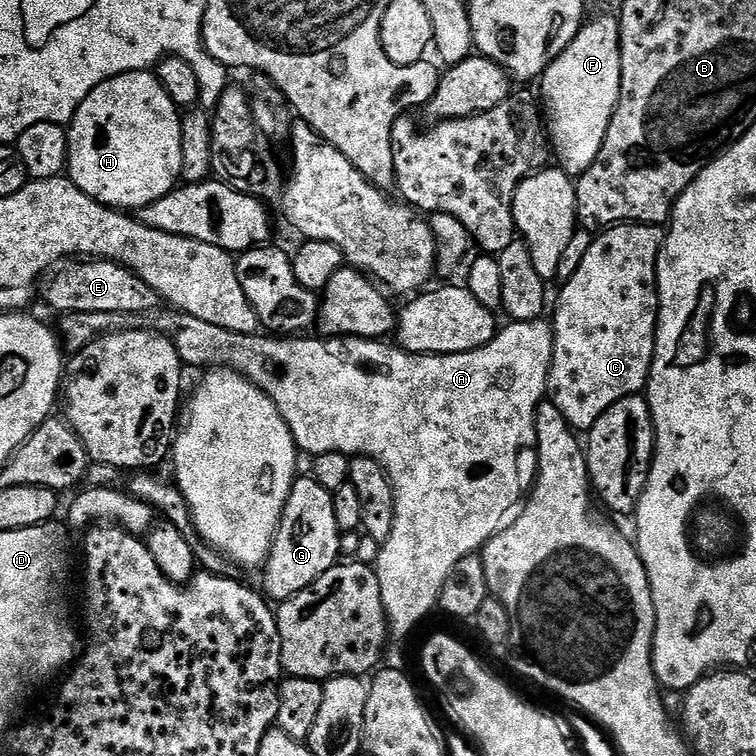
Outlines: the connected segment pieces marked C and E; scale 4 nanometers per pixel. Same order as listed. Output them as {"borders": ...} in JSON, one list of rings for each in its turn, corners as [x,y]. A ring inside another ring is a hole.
{"borders":[[[[629,222],[627,224],[618,224],[611,228],[603,229],[593,239],[590,250],[586,250],[586,258],[582,258],[582,266],[574,270],[574,278],[563,281],[560,292],[560,301],[556,304],[556,317],[550,320],[552,326],[552,365],[548,375],[547,399],[558,410],[562,410],[562,418],[577,433],[587,433],[589,428],[618,402],[627,396],[634,396],[643,393],[648,386],[648,375],[652,369],[652,359],[656,349],[656,321],[658,319],[658,297],[656,295],[656,259],[660,257],[660,248],[664,244],[665,233],[659,227],[650,224],[641,224],[639,222]]],[[[72,258],[67,262],[61,263],[55,270],[49,271],[47,275],[39,281],[38,292],[56,314],[66,312],[125,312],[126,314],[152,314],[161,307],[160,296],[142,278],[134,275],[129,268],[124,268],[120,264],[115,264],[112,260],[97,260],[88,258],[81,262],[79,259]]]]}

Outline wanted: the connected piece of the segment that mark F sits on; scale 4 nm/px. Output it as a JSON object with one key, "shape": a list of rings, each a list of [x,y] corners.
{"shape":[[[604,14],[593,15],[596,17],[593,20],[591,17],[581,27],[570,46],[566,46],[566,50],[550,62],[538,80],[538,96],[542,101],[542,115],[555,163],[573,178],[579,178],[583,172],[590,170],[590,166],[594,166],[602,150],[602,142],[606,142],[606,130],[610,130],[620,97],[620,21],[615,15],[600,15]]]}

